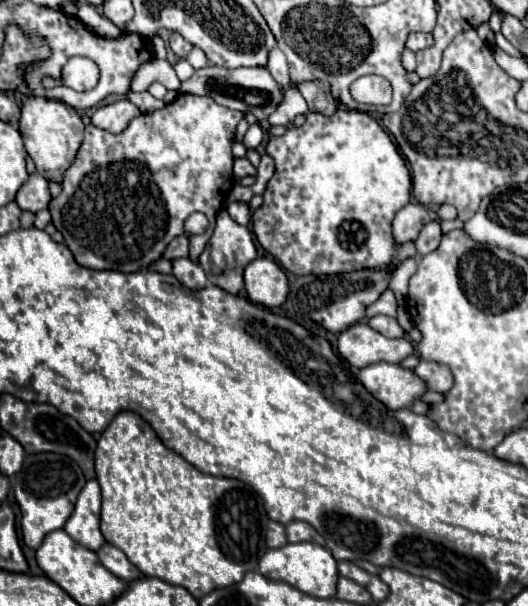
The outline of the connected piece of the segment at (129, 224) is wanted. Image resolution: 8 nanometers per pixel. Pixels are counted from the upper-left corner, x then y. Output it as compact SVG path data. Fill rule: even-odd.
M179 94L165 108L131 120L121 134L111 134L95 128L93 124L85 126L83 144L65 174L61 194L49 204L53 224L63 234L75 260L93 270L139 272L153 260L161 258L167 244L185 232L183 222L189 214L203 212L209 220L209 228L203 234L189 238L189 258L197 262L213 234L215 216L233 188L231 146L237 122L241 118L241 112L229 110L227 106L217 106L217 102L209 96Z

